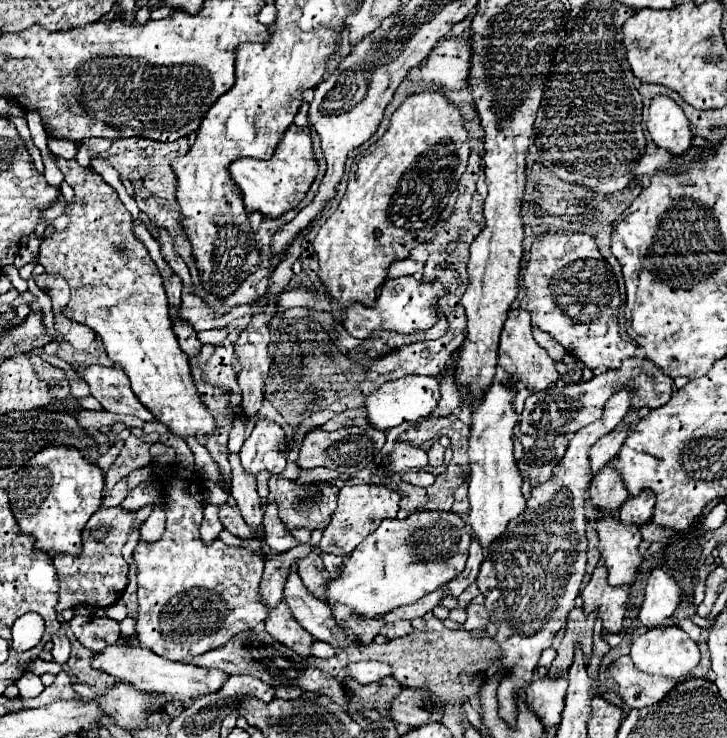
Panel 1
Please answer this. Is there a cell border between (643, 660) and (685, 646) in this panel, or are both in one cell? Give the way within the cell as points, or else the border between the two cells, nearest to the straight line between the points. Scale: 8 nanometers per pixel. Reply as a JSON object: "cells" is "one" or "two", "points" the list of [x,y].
{"cells":"one","points":[[664,655]]}

